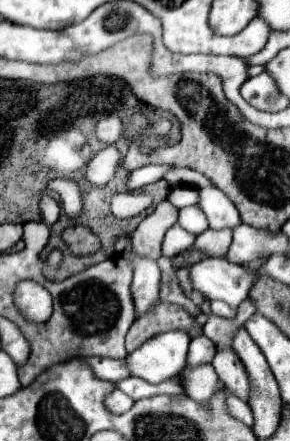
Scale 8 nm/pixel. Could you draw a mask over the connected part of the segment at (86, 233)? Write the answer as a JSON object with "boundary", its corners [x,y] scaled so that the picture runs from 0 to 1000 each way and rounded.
{"boundary":[[[248,510],[214,528],[221,551],[248,569],[248,578],[310,578],[331,574],[345,560],[338,537],[290,510]]]}

